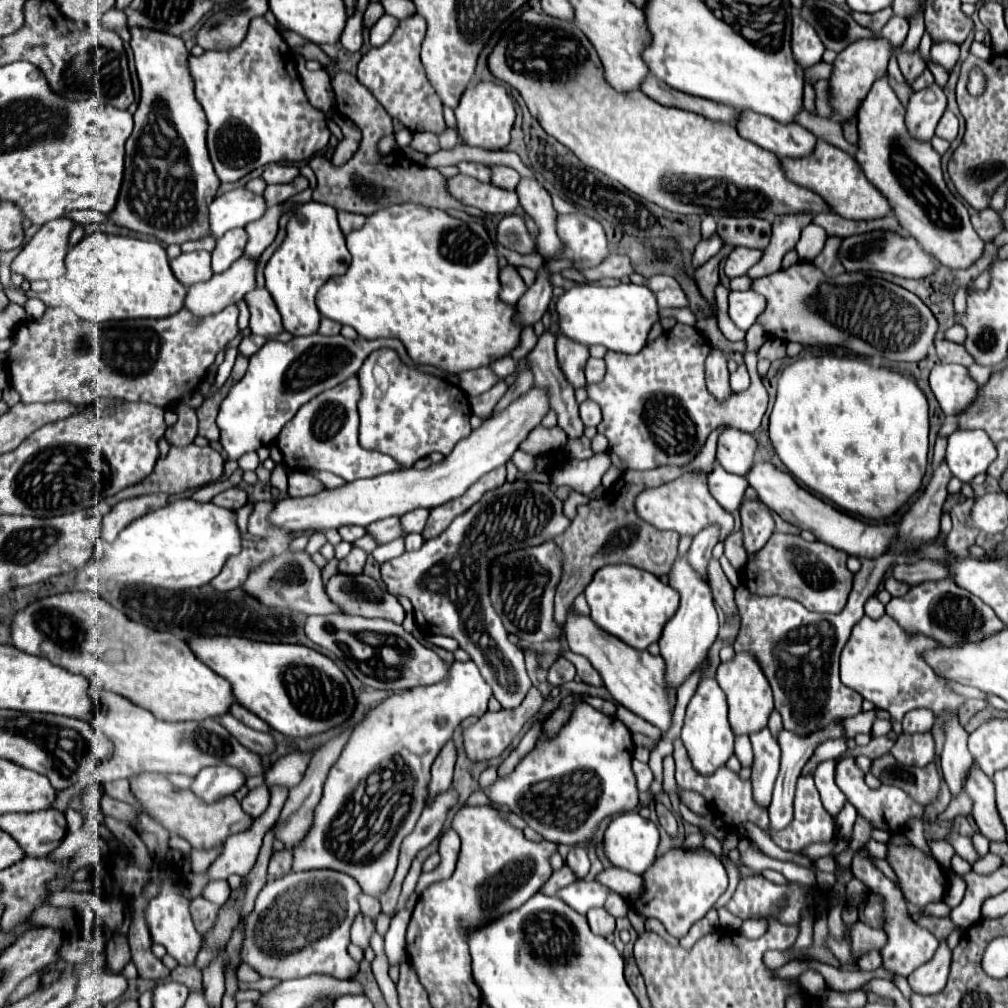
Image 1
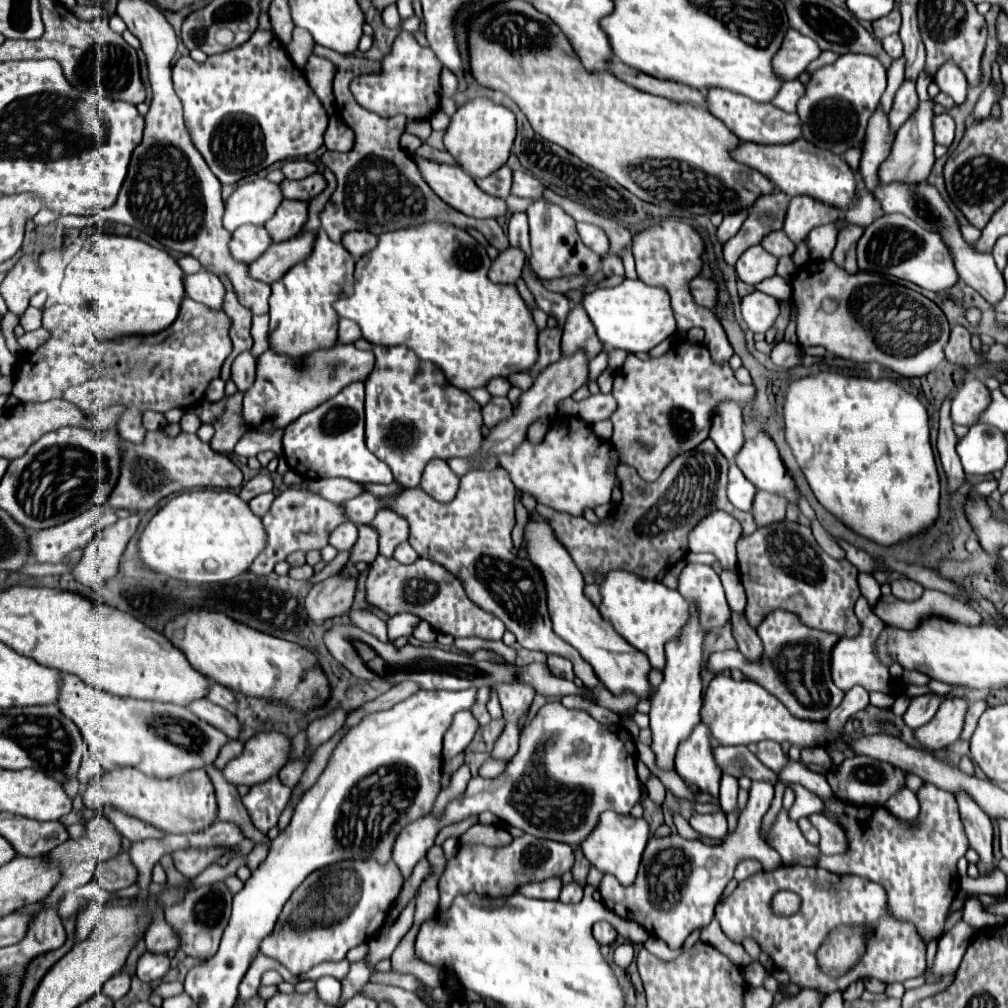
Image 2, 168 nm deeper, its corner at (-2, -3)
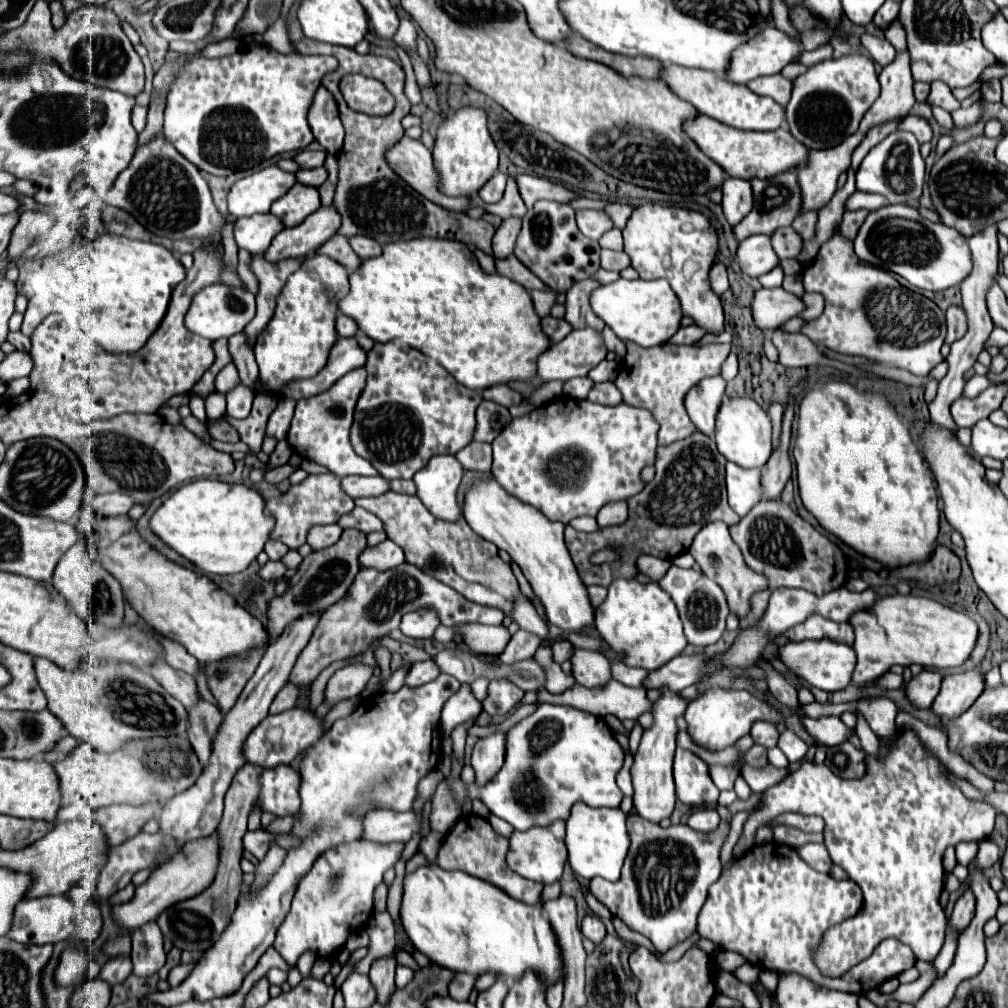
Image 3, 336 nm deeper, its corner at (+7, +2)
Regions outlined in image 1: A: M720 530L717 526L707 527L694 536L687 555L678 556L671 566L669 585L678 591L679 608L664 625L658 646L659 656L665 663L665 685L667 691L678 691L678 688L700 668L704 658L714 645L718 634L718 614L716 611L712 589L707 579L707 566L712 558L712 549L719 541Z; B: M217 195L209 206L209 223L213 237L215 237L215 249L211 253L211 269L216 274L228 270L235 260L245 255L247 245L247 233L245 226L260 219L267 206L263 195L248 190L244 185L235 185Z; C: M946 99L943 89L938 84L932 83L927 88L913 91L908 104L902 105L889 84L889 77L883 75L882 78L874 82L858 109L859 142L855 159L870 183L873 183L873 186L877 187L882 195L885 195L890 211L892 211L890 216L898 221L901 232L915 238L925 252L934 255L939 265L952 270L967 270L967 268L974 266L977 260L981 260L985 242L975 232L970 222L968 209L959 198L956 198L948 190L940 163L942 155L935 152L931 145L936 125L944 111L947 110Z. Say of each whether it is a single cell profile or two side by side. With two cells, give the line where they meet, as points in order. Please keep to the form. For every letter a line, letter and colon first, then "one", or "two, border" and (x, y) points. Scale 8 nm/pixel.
A: two, border (687, 555), (688, 563), (708, 583)
B: two, border (244, 227), (238, 226), (228, 229), (215, 239)
C: two, border (905, 105), (904, 123), (908, 131), (921, 141), (930, 142)

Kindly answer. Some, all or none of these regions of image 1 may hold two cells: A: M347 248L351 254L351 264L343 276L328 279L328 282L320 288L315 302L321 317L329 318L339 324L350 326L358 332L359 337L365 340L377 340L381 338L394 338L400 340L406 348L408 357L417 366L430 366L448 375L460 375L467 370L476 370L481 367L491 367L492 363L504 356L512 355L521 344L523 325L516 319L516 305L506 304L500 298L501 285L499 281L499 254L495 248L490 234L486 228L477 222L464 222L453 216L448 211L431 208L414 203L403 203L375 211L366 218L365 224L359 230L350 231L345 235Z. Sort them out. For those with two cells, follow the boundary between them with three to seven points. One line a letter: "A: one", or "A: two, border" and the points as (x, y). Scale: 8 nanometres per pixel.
A: one

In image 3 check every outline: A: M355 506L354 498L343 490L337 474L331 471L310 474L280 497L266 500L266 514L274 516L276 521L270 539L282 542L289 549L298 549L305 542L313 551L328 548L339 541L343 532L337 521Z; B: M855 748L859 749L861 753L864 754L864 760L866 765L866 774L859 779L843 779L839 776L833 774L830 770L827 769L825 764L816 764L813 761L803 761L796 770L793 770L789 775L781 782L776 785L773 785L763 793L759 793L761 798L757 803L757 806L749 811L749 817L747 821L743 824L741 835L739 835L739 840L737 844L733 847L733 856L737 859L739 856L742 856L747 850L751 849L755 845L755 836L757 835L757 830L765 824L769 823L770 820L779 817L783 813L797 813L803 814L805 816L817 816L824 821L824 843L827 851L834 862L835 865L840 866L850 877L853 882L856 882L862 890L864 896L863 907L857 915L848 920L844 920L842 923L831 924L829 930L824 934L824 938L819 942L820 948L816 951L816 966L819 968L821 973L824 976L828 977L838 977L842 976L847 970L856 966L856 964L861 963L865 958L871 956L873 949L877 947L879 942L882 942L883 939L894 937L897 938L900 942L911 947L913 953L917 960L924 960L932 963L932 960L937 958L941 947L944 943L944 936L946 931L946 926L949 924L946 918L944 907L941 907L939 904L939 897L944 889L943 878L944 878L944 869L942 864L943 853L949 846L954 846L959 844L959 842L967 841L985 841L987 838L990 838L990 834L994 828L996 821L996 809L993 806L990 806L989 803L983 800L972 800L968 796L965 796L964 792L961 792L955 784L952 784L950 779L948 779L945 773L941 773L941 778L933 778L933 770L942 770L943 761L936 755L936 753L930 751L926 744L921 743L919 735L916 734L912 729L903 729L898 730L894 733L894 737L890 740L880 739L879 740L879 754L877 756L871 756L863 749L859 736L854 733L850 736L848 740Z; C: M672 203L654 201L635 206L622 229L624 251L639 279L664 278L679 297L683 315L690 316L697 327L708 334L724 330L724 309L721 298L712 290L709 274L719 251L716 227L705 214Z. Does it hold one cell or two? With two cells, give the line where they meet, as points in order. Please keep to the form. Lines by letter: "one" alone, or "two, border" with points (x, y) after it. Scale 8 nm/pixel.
A: two, border (335, 523), (314, 525), (306, 534), (306, 541)
B: one
C: one

